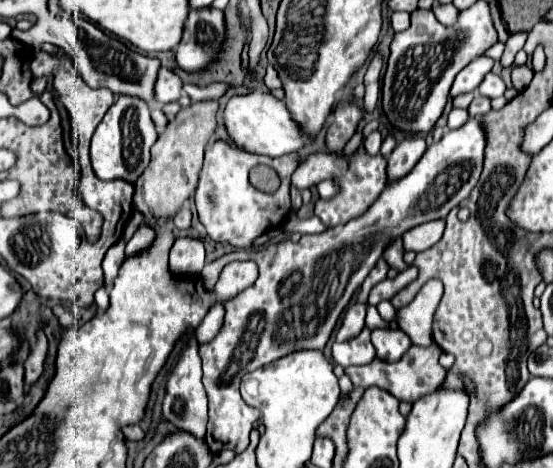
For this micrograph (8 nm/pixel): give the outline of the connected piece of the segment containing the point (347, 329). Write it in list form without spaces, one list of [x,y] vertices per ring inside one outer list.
[[[351,303],[345,311],[343,323],[337,331],[337,341],[349,341],[357,337],[365,327],[365,305],[363,303]]]

